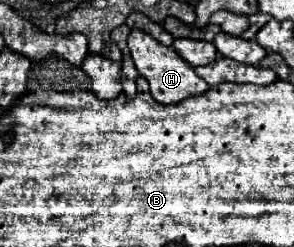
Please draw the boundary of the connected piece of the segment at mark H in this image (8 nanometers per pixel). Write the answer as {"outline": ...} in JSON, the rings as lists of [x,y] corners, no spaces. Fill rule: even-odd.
{"outline":[[[132,30],[128,36],[128,48],[130,48],[130,54],[134,58],[136,70],[148,80],[150,92],[152,92],[156,102],[160,102],[164,106],[180,104],[188,96],[196,96],[196,94],[202,94],[208,90],[208,84],[194,72],[194,68],[186,60],[182,60],[174,52],[172,46],[162,46],[158,40],[148,36],[146,32]]]}

